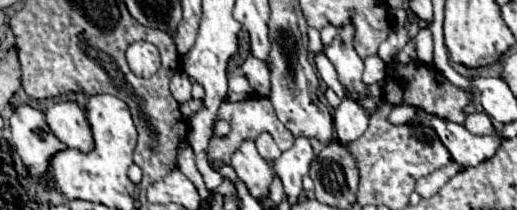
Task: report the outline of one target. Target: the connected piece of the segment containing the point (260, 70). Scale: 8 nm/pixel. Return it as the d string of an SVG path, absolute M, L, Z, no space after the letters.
M249 55L247 59L245 59L245 63L241 65L241 69L243 69L243 73L245 73L245 77L249 79L249 83L251 83L251 87L255 89L255 93L261 93L261 95L269 95L269 69L267 69L267 65L263 63L263 61L259 61L257 57L253 57L253 55Z

